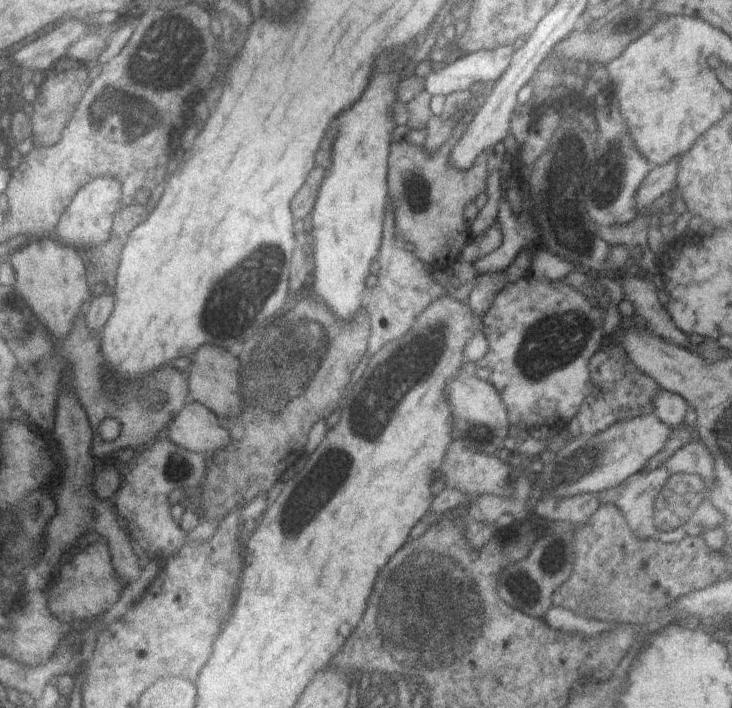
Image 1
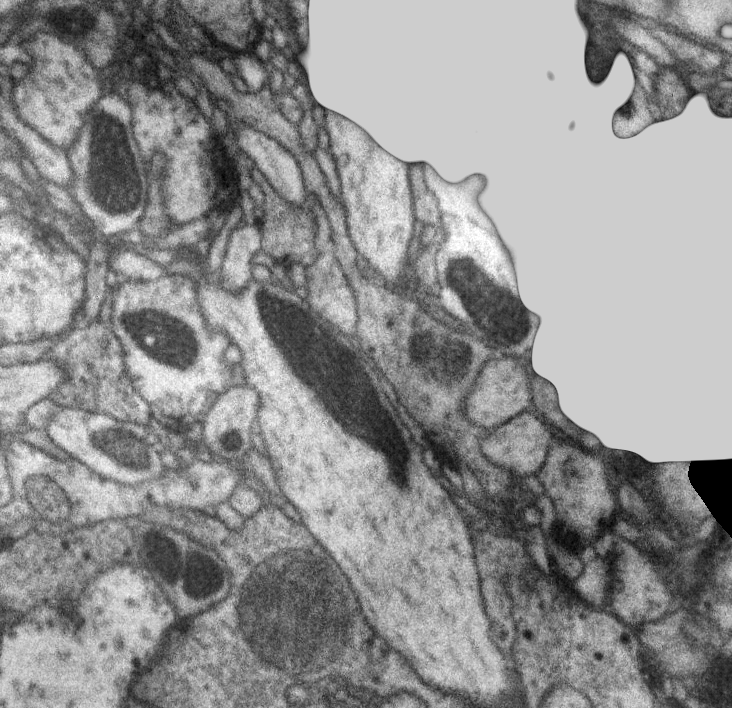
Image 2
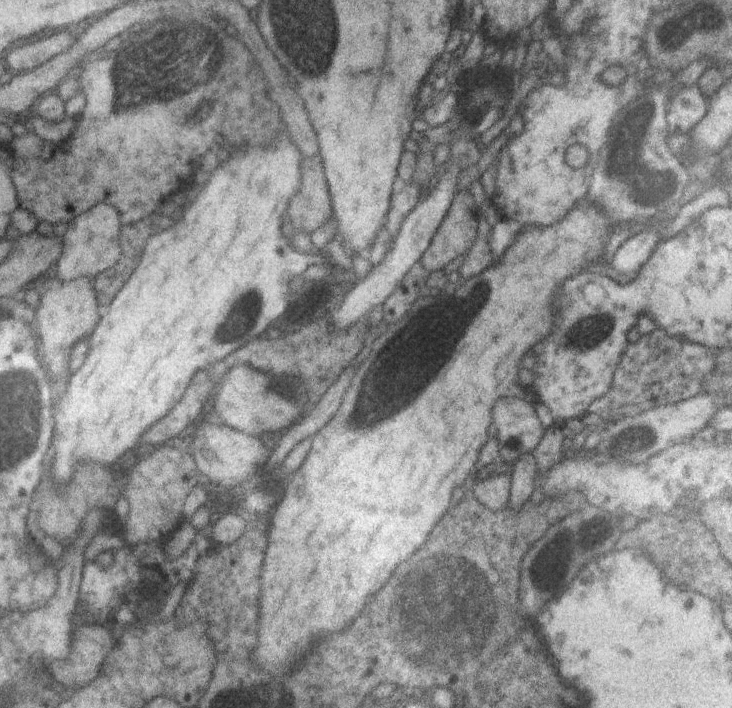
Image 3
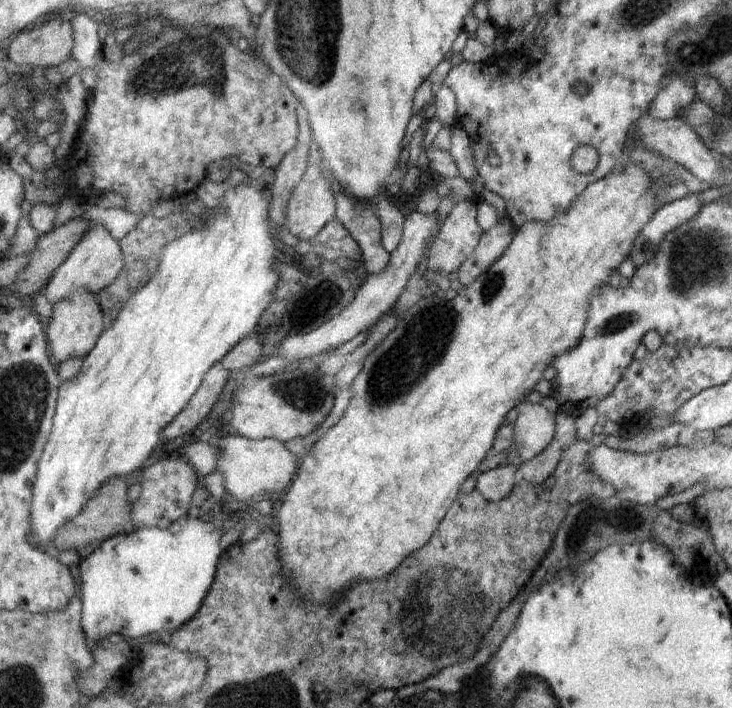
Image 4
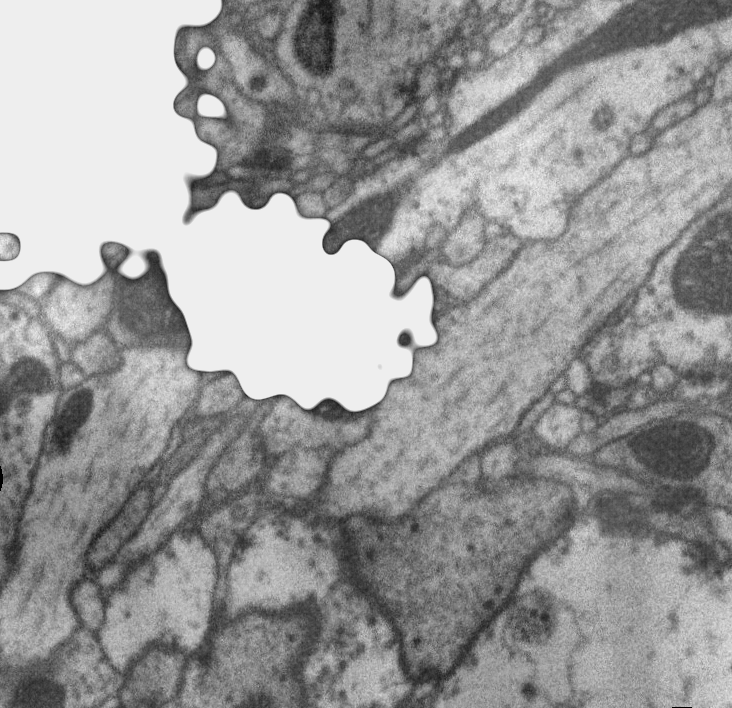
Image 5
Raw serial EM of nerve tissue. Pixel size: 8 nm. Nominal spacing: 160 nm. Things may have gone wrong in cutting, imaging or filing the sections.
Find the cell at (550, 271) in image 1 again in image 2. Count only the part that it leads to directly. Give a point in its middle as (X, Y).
(128, 265)

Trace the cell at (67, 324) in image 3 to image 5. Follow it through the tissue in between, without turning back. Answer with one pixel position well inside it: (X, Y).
(99, 355)

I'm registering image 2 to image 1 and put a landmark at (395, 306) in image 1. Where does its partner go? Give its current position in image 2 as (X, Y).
(336, 306)

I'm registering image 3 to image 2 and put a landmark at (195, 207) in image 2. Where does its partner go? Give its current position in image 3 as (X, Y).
(536, 207)

